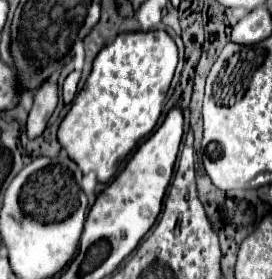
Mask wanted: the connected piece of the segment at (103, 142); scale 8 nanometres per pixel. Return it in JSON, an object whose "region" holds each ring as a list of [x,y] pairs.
{"region":[[[148,31],[148,33],[120,33],[110,45],[106,45],[94,59],[92,71],[86,79],[86,85],[76,95],[68,115],[62,119],[58,129],[58,141],[68,151],[68,155],[78,163],[82,173],[94,171],[100,183],[108,183],[120,169],[122,161],[130,151],[152,133],[162,113],[162,103],[168,93],[174,69],[178,63],[178,49],[172,37],[166,31]]]}

